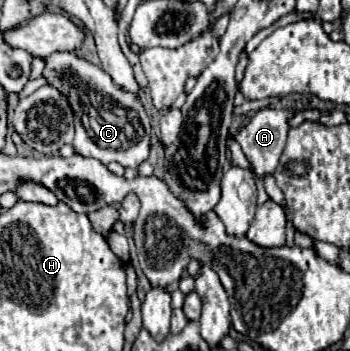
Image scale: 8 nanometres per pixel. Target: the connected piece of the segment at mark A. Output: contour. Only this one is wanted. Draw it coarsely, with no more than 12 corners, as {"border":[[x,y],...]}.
{"border":[[261,109],[235,137],[257,177],[275,171],[297,111]]}

